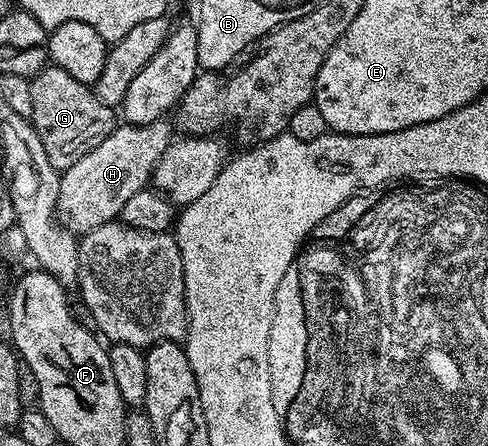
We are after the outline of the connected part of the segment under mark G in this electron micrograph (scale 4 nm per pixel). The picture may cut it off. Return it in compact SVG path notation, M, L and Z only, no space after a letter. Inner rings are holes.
M47 66L30 79L29 85L33 109L28 119L39 134L39 142L43 142L43 150L47 150L51 166L58 170L75 166L83 154L91 154L99 142L112 134L118 123L118 113L108 108L90 85L79 82L79 78L71 78L67 70Z

